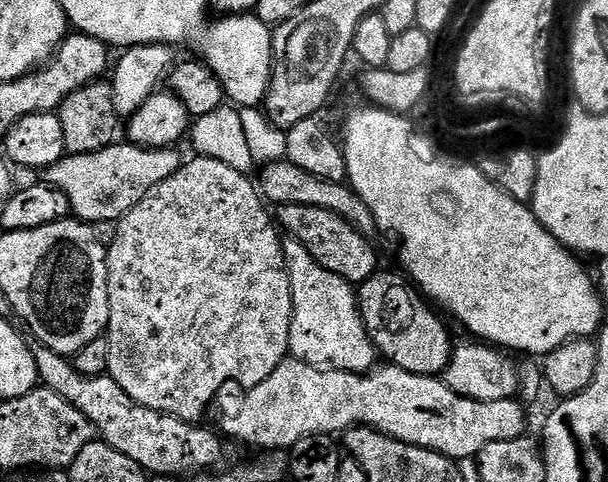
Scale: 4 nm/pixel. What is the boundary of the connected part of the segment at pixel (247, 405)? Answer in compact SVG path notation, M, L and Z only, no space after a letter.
M288 356L281 364L277 364L277 368L273 368L273 373L266 380L261 380L261 384L250 387L244 394L247 395L236 408L235 415L224 420L222 433L228 439L236 438L247 446L260 446L263 452L287 452L297 444L297 440L305 436L339 436L360 426L368 426L371 430L379 430L397 439L398 442L462 460L475 458L489 444L501 440L517 440L528 433L527 414L519 400L469 400L465 396L457 396L457 392L453 392L453 388L449 388L442 377L405 372L399 366L390 364L376 365L374 370L369 370L366 374L354 374L344 370L322 370Z

